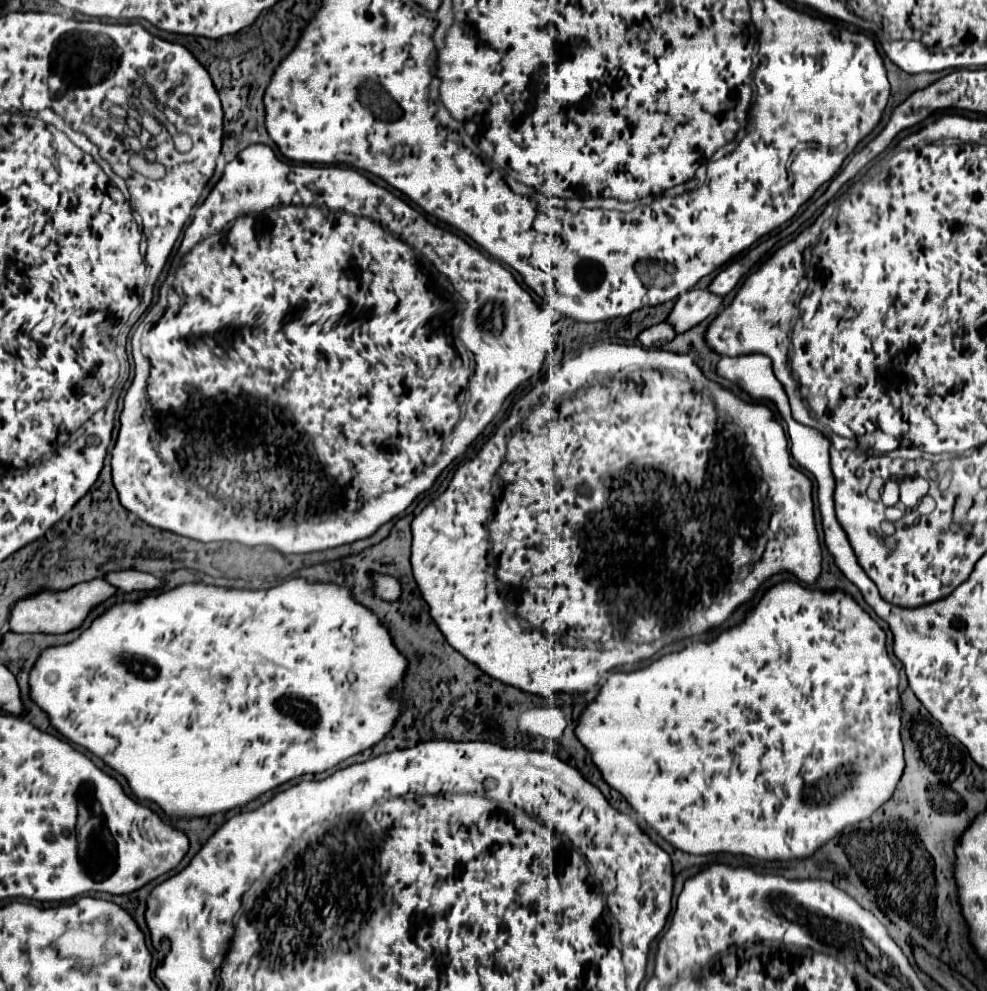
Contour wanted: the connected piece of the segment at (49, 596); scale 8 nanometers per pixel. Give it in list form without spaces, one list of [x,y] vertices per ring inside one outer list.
[[[90,580],[86,584],[78,584],[78,588],[70,588],[70,592],[42,592],[42,596],[30,596],[14,604],[14,616],[10,616],[12,632],[42,632],[42,634],[66,634],[82,626],[88,614],[110,596],[114,596],[118,588],[108,584],[106,580]]]

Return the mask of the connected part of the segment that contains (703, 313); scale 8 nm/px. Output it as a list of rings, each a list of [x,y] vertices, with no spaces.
[[[690,290],[678,296],[678,302],[668,316],[668,322],[674,324],[674,330],[678,334],[688,332],[702,320],[706,320],[710,314],[714,314],[722,306],[722,296],[712,294],[710,290]]]

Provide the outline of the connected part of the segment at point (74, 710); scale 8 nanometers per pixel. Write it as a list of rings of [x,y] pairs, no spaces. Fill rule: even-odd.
[[[302,578],[274,586],[270,590],[236,590],[208,584],[182,584],[170,592],[146,596],[140,602],[114,604],[106,614],[98,616],[92,626],[80,634],[78,640],[66,646],[44,650],[30,672],[30,696],[50,716],[52,726],[60,734],[84,746],[88,752],[96,754],[116,772],[120,772],[138,798],[160,804],[166,814],[190,818],[212,816],[216,812],[244,806],[260,794],[288,782],[290,778],[324,772],[338,762],[374,746],[390,732],[394,716],[400,712],[402,702],[398,698],[392,700],[388,692],[400,684],[406,666],[408,660],[394,648],[390,634],[384,630],[376,614],[358,604],[348,588],[336,584],[310,584]],[[350,674],[356,674],[354,682],[350,682]]]

